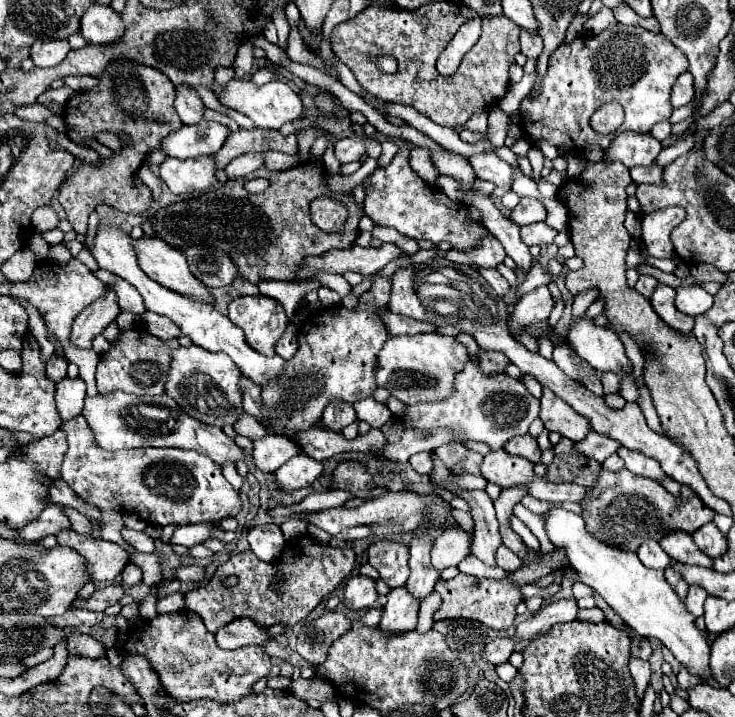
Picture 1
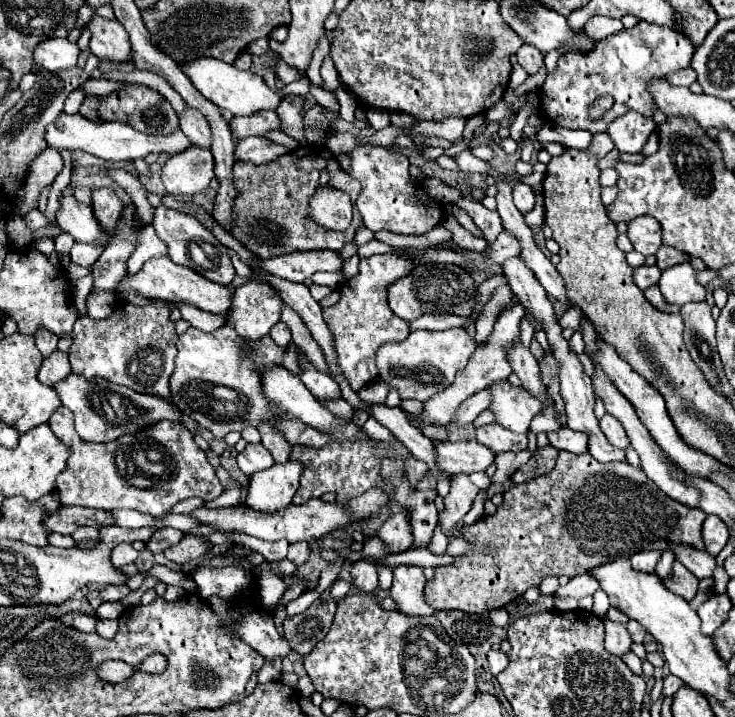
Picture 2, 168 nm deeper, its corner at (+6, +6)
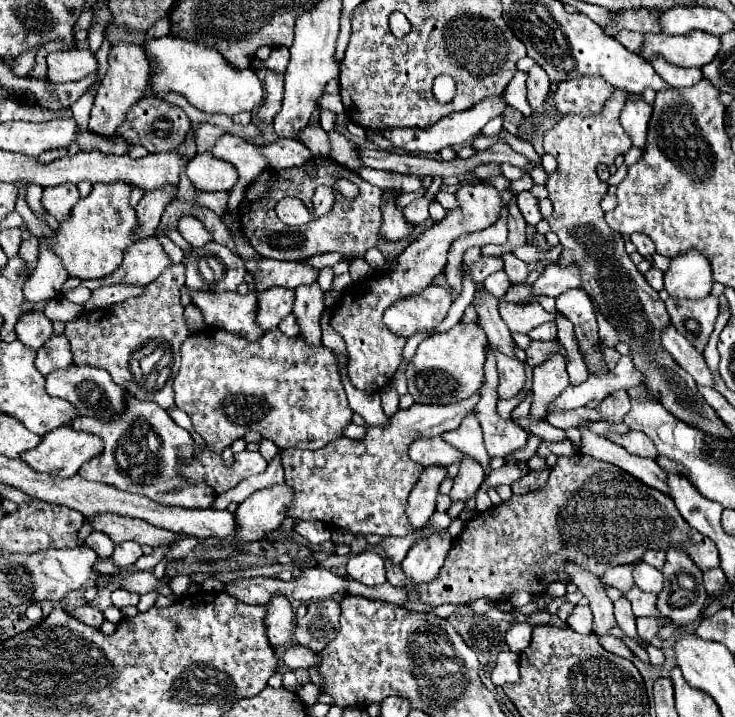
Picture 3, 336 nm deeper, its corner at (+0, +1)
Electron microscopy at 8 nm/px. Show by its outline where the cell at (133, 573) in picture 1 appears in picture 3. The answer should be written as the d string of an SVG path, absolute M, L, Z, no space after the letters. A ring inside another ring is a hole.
M123 541L119 545L115 545L115 551L113 551L113 561L117 567L125 567L125 565L131 565L135 563L139 557L141 557L141 545L135 543L135 541Z

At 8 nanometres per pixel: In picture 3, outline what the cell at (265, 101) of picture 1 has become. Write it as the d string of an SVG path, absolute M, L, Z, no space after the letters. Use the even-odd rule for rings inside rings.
M171 35L149 39L143 43L145 55L151 63L149 85L155 97L165 97L167 93L183 95L189 105L203 113L223 113L237 115L241 111L251 111L263 101L263 85L253 69L235 69L227 63L219 51L209 45L199 45L193 41L183 41Z

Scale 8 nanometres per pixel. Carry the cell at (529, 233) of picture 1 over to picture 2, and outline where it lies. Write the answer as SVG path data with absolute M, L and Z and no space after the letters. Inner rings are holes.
M503 230L503 232L497 236L497 240L493 242L493 246L487 246L487 254L489 254L489 258L491 258L493 262L503 264L507 258L521 254L521 244L519 244L517 236L513 236L511 232L505 232L505 230Z

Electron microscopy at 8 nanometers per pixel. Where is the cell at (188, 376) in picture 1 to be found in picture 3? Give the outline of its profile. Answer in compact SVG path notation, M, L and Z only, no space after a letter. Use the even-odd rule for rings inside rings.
M279 329L267 331L257 341L245 341L227 331L193 333L181 345L181 369L173 381L175 405L191 417L193 429L205 439L207 447L221 453L247 431L259 431L279 449L321 449L329 441L341 437L345 425L351 423L351 407L345 397L343 383L337 373L337 359L325 345L309 347L303 335L287 337Z

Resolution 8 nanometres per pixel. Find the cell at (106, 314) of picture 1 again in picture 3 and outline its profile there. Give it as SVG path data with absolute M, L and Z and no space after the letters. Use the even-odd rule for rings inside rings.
M163 185L163 189L145 191L145 195L141 197L141 201L135 207L137 217L139 217L137 235L141 239L147 239L147 237L155 235L155 229L159 225L159 219L161 219L163 211L165 211L165 205L169 201L173 201L175 197L177 197L177 187L167 189L167 185Z

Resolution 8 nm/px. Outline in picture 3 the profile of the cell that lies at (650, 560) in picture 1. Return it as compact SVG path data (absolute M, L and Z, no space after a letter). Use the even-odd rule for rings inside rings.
M639 561L639 565L635 567L633 571L633 577L635 577L635 585L647 593L655 593L659 595L661 589L663 589L663 575L659 569Z

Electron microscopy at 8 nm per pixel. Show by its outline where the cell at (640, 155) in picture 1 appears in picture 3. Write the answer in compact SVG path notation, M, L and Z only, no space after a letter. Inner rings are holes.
M629 95L629 97L631 101L625 101L625 107L621 111L621 125L631 137L633 147L641 149L647 139L647 123L649 123L653 107L645 103L641 95Z

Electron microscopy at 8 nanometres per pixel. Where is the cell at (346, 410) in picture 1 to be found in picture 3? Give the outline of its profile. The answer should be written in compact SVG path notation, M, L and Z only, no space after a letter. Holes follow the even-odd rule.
M315 283L315 285L301 285L295 291L297 291L297 297L295 297L293 313L299 319L299 327L301 327L305 341L309 345L317 347L317 345L321 345L319 319L321 319L321 313L325 311L323 289L319 287L319 283Z

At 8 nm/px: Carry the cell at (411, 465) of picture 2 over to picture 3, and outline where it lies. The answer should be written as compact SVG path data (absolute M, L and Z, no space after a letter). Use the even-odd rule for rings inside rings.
M479 393L473 397L455 403L455 405L411 405L409 409L399 409L391 415L391 425L367 425L363 439L345 439L331 441L331 445L325 445L317 451L301 451L301 449L287 449L281 451L281 461L285 469L285 483L293 489L293 501L287 509L287 517L293 519L307 519L307 521L323 521L325 525L333 529L347 529L355 535L383 535L383 537L407 537L413 533L411 523L405 515L407 497L411 493L411 487L415 487L423 467L407 457L409 443L417 437L433 437L445 431L453 431L459 427L461 419L477 405Z

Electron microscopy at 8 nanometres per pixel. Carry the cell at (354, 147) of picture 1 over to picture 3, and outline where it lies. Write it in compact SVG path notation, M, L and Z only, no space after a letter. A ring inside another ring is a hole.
M501 93L501 97L487 97L483 101L479 101L479 105L473 105L467 111L459 111L459 113L451 113L447 117L443 117L441 121L437 121L433 127L429 129L385 129L383 135L385 139L389 139L397 149L401 151L409 151L409 153L439 153L443 147L461 147L465 143L469 143L471 139L475 139L481 129L497 115L501 115L505 111L505 95Z

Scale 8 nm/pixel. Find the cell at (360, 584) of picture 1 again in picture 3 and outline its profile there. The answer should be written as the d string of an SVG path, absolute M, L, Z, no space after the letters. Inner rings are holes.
M363 551L359 555L353 555L347 561L347 573L363 585L381 585L387 581L383 559L375 551Z

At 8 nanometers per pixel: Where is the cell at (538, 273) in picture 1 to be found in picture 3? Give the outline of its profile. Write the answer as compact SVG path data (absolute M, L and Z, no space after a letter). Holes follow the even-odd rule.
M487 353L485 383L479 389L481 399L475 407L475 413L483 429L483 439L489 457L507 457L513 451L525 447L529 435L513 419L499 419L495 409L499 399L495 397L495 385L497 385L497 365L493 353Z

